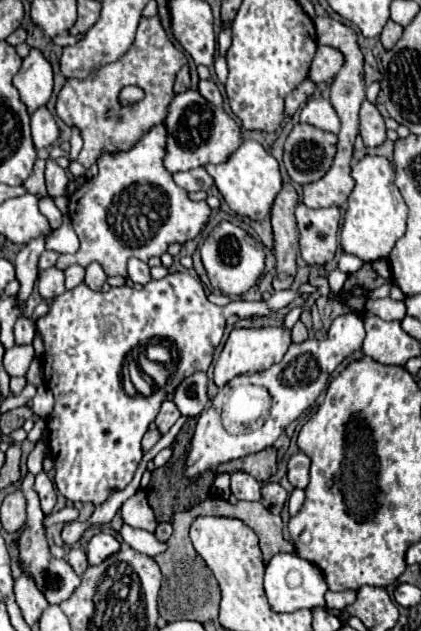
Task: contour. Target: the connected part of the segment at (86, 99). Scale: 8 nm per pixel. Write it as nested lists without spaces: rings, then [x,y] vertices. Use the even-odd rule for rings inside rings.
[[[152,16],[140,20],[136,40],[120,60],[94,72],[92,76],[88,76],[88,80],[68,80],[58,94],[56,114],[64,124],[80,128],[84,146],[78,162],[84,168],[90,168],[106,152],[116,154],[130,150],[146,132],[150,132],[156,124],[164,122],[168,100],[172,100],[174,96],[172,86],[176,74],[186,62],[188,60],[184,52],[178,50],[166,36],[160,18]],[[124,86],[142,88],[144,98],[134,104],[122,104],[120,90]]]

